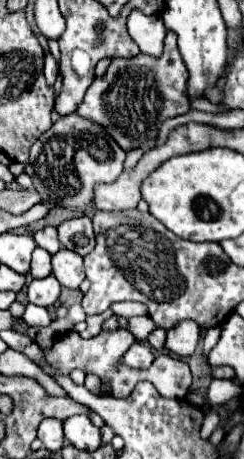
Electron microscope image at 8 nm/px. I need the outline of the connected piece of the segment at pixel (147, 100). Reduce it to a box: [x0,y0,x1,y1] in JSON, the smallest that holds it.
[79,32,189,150]

